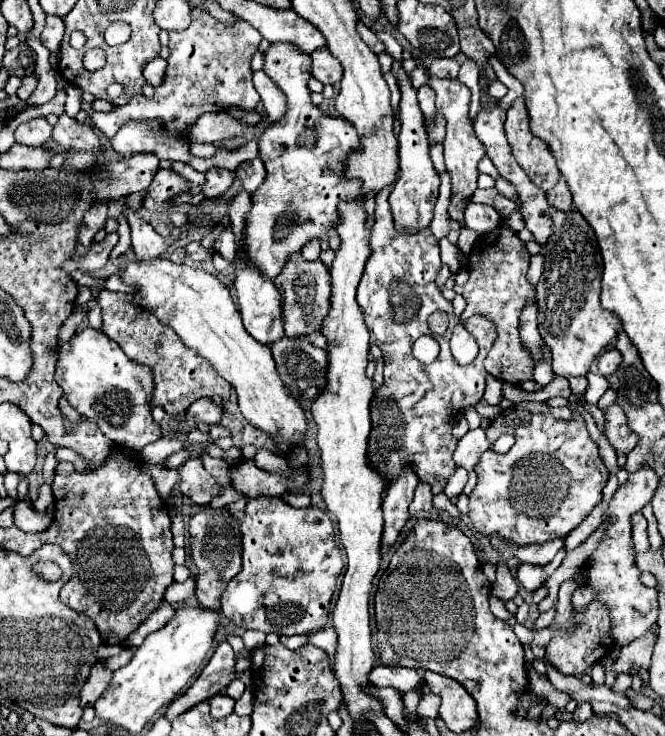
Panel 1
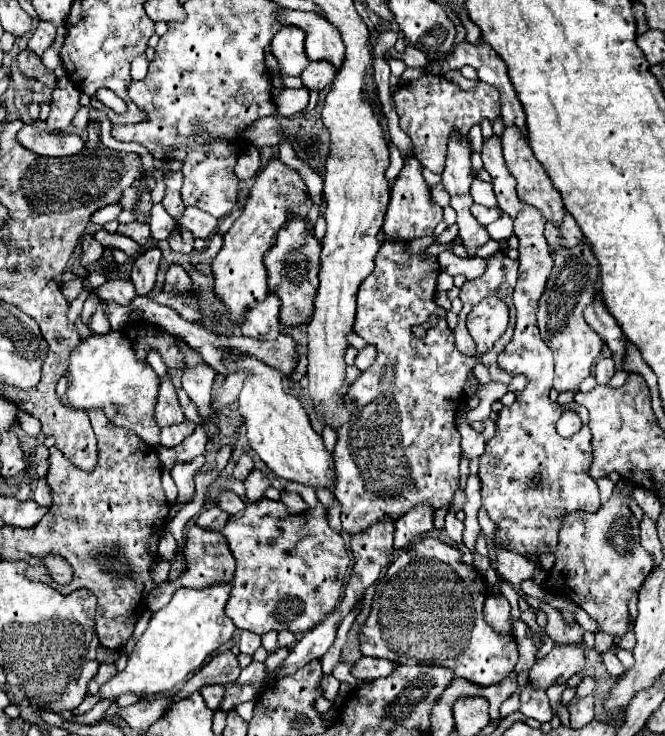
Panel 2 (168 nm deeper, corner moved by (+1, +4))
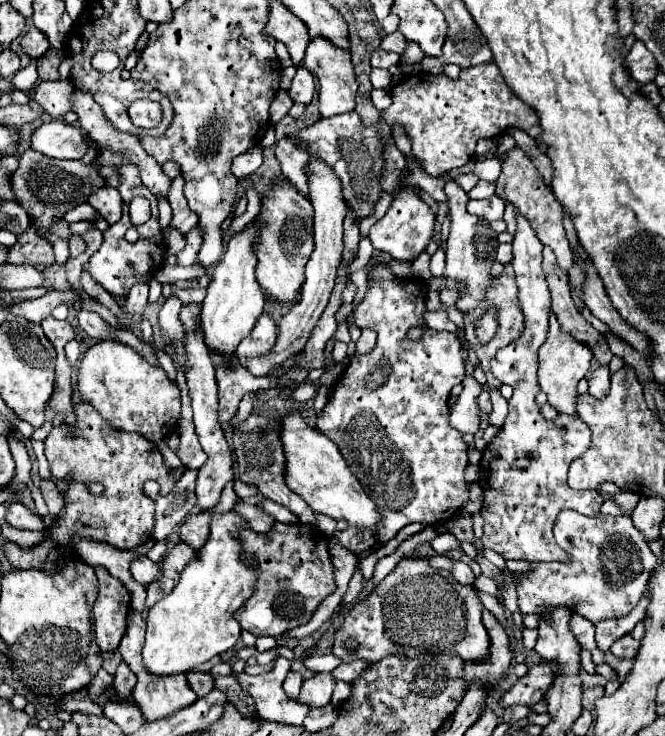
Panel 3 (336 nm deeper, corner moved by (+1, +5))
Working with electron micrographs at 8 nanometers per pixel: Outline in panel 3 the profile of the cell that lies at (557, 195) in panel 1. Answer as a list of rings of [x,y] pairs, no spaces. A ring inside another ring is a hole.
[[[544,248],[542,268],[544,268],[546,282],[548,282],[548,288],[550,288],[550,294],[552,294],[550,312],[562,324],[562,332],[566,332],[574,340],[590,346],[590,350],[592,350],[594,358],[600,362],[600,366],[608,366],[614,354],[610,352],[606,338],[596,328],[592,328],[592,324],[586,322],[582,318],[582,314],[578,312],[578,308],[576,308],[576,304],[570,296],[568,276],[562,274],[562,270],[556,266],[556,256],[550,248]]]

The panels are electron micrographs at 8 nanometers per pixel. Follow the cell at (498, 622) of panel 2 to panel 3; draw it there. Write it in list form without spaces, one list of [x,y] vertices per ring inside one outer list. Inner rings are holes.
[[[482,612],[482,624],[490,634],[490,658],[486,662],[466,662],[466,686],[472,682],[484,682],[488,686],[496,686],[506,680],[506,670],[510,666],[512,650],[508,642],[508,634],[504,632],[502,624],[488,612]]]

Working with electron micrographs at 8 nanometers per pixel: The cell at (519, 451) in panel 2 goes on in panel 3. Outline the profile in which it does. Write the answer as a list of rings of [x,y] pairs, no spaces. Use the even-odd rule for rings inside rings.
[[[518,214],[518,230],[514,236],[514,272],[516,272],[516,284],[518,284],[518,298],[522,312],[526,316],[526,328],[520,340],[512,342],[510,346],[498,350],[496,358],[492,360],[492,374],[502,382],[514,388],[512,398],[508,400],[510,412],[506,416],[504,426],[500,432],[492,438],[492,442],[486,446],[482,460],[480,460],[480,478],[478,484],[484,490],[484,506],[482,506],[482,518],[484,518],[484,534],[482,534],[482,546],[498,552],[504,560],[528,560],[528,562],[570,562],[568,554],[556,544],[552,526],[560,510],[576,510],[584,516],[598,516],[600,506],[604,498],[596,490],[572,490],[566,484],[568,466],[572,460],[584,454],[586,448],[590,448],[590,428],[578,418],[578,416],[558,416],[552,422],[546,422],[540,414],[540,406],[536,404],[536,394],[540,392],[536,370],[538,370],[538,348],[542,346],[548,330],[548,310],[550,310],[550,290],[542,272],[542,244],[536,238],[534,230],[526,222],[526,218],[520,218]],[[556,422],[564,422],[564,430],[556,426]]]

